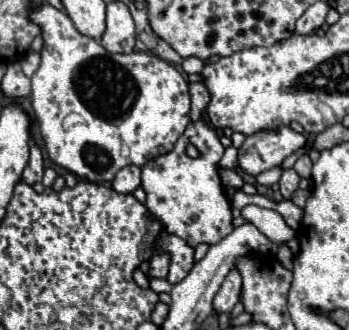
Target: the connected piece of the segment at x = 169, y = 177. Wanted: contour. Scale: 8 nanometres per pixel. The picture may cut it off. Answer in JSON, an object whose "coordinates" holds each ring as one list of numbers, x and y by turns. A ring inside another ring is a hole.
{"coordinates":[[197,121,197,123,189,123,187,131,179,137,179,141,175,143,175,149,167,155,161,155,159,159,153,159,151,163,147,163,143,167,143,189,147,193,147,209,161,219,167,225,167,233,169,229,169,209,171,205,181,205,183,211,187,211,185,215,185,225,183,229,175,229,175,233,179,233,189,245,199,245,199,241,195,241,195,237,203,237,203,243,217,243,221,237,227,237,231,227,233,227,233,215,231,215,231,203,225,197,225,191,221,187,221,179,219,179,219,159,223,157,223,145,219,143,217,133,207,127,205,121],[189,143,195,143,195,147,201,151,199,159,191,159,185,149]]}

